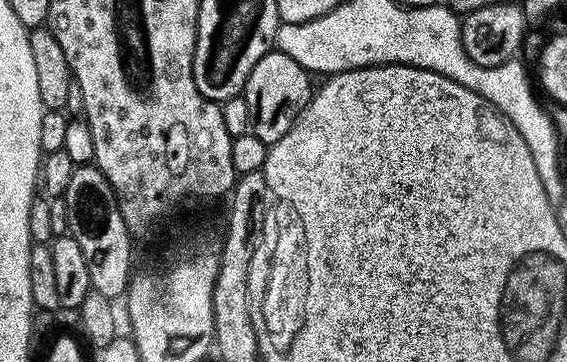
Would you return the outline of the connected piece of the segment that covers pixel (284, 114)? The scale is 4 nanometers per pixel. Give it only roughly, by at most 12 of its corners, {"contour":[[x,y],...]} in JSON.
{"contour":[[268,50],[243,88],[250,133],[281,140],[311,101],[308,71]]}

